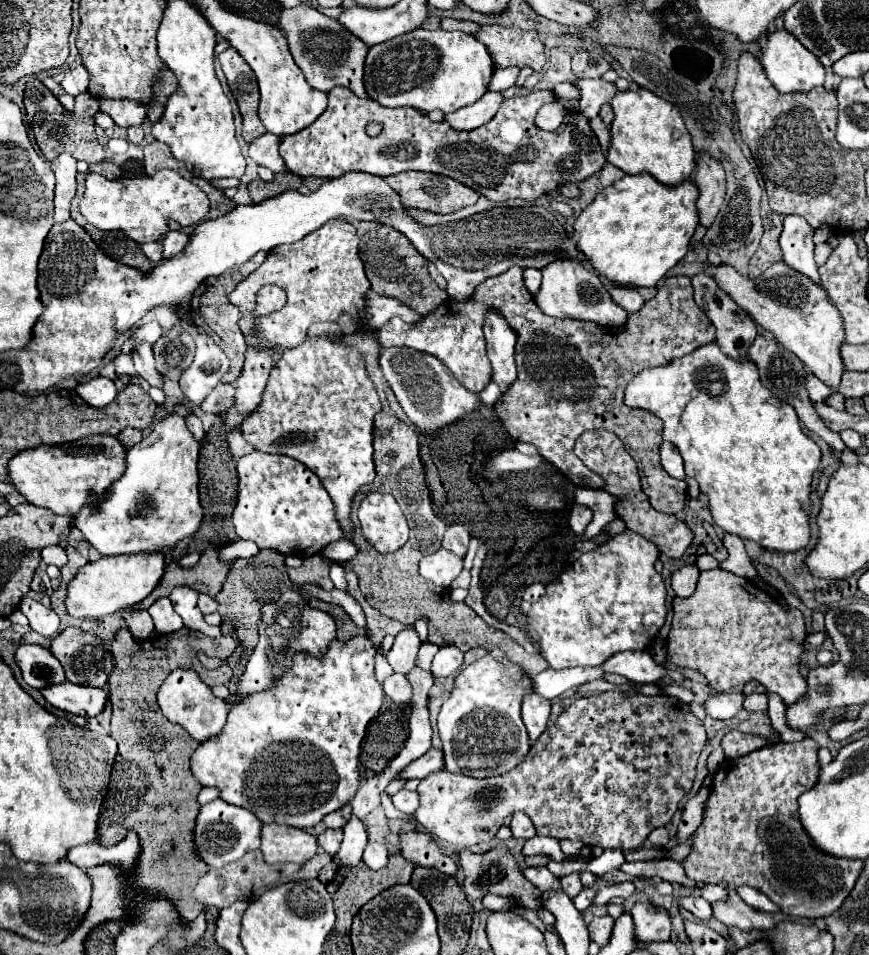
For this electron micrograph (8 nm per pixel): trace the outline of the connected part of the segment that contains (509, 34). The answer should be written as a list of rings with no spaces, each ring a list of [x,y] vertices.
[[[481,26],[475,34],[495,60],[495,68],[531,66],[535,72],[541,72],[545,66],[543,42],[535,30],[519,30],[519,28],[503,28],[503,26]]]

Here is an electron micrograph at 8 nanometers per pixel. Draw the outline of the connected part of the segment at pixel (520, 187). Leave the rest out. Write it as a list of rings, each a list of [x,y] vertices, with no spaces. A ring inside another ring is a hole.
[[[335,86],[329,92],[329,106],[327,110],[313,122],[307,130],[297,132],[295,136],[281,140],[281,158],[289,172],[301,176],[301,178],[341,178],[349,172],[367,172],[375,176],[393,176],[407,170],[419,170],[419,172],[433,172],[443,174],[453,180],[459,180],[461,184],[473,188],[475,192],[483,194],[489,200],[509,200],[509,198],[523,198],[523,200],[537,200],[541,196],[555,196],[559,184],[575,184],[581,182],[595,172],[603,168],[605,154],[599,146],[599,140],[595,138],[587,118],[581,112],[569,114],[563,126],[559,126],[553,132],[539,130],[535,126],[535,112],[545,104],[555,100],[555,94],[551,90],[539,90],[523,96],[507,98],[497,116],[487,122],[485,126],[479,126],[469,132],[455,130],[447,126],[447,122],[431,122],[425,112],[419,112],[415,108],[385,108],[375,100],[363,100],[357,98],[349,88]],[[367,122],[381,122],[383,132],[375,138],[367,136],[365,126]]]

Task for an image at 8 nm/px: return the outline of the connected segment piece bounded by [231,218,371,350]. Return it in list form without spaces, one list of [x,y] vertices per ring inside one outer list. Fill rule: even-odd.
[[[343,218],[331,220],[323,228],[307,234],[301,242],[273,248],[263,266],[259,266],[247,280],[237,284],[231,294],[231,302],[237,304],[239,310],[253,308],[255,294],[265,284],[283,286],[289,300],[281,312],[259,318],[255,322],[255,330],[271,344],[283,344],[283,350],[301,344],[307,328],[313,322],[335,322],[341,312],[351,312],[357,322],[363,322],[365,292],[371,288],[371,284],[359,258],[359,236],[355,226]]]

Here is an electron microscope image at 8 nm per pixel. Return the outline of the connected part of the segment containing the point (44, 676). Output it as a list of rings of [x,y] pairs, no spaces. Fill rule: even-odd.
[[[21,644],[15,650],[15,662],[21,668],[23,680],[31,688],[45,688],[47,684],[59,684],[65,680],[63,666],[51,652],[39,644]]]

